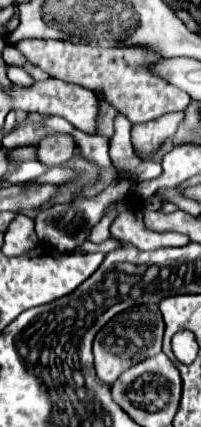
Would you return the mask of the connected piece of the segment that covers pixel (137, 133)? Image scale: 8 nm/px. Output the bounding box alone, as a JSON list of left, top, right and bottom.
[132,112,184,160]

